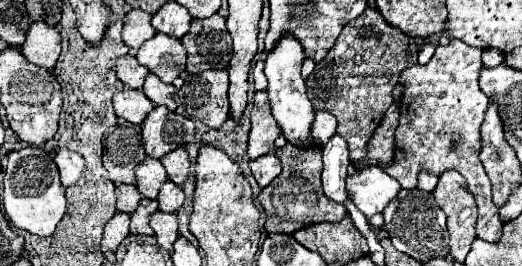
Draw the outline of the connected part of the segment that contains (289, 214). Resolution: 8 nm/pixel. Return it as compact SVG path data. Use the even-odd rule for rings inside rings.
M286 144L276 150L276 156L282 162L282 172L270 186L266 186L258 200L266 212L266 232L282 232L292 234L298 228L306 228L310 224L318 222L336 222L348 216L348 210L344 204L328 200L322 192L320 184L320 172L322 172L322 150L320 146L306 146L298 148L292 144Z

